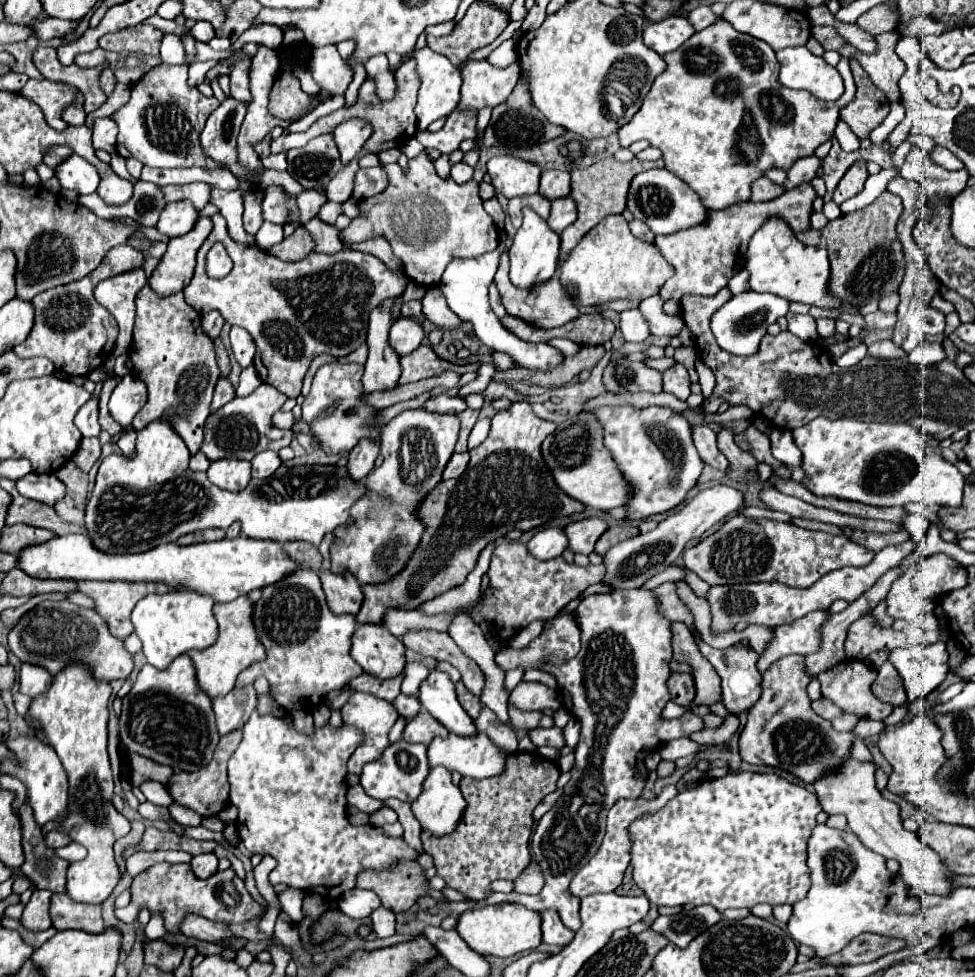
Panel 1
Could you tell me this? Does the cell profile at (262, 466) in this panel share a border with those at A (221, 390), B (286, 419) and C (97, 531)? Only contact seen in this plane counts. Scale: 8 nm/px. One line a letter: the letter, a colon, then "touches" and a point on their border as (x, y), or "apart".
A: apart
B: apart
C: touches (269, 476)

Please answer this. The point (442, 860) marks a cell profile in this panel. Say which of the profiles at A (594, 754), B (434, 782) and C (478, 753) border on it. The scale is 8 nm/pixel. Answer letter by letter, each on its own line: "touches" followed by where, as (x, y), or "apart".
A: touches (530, 844)
B: touches (457, 824)
C: touches (487, 777)

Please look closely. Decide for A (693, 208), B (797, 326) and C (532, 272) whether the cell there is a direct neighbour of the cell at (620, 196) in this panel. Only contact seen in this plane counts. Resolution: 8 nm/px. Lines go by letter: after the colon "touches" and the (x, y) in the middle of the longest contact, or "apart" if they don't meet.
A: touches (632, 177)
B: apart
C: touches (560, 247)

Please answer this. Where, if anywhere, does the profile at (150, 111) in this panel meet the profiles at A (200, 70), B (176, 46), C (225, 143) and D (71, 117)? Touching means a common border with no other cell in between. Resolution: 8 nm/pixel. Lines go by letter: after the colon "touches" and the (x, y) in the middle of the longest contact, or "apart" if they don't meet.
A: touches (187, 79)
B: touches (173, 64)
C: touches (203, 148)
D: apart

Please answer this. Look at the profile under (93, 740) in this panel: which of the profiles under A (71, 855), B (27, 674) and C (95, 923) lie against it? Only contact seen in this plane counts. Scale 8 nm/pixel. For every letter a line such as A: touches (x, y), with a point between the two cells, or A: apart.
A: touches (82, 846)
B: touches (47, 690)
C: touches (81, 902)

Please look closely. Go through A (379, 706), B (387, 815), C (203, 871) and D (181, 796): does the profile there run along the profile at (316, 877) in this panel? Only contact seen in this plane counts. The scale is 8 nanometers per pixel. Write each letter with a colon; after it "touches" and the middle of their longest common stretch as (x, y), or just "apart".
A: touches (357, 744)
B: touches (375, 826)
C: apart
D: touches (226, 766)

